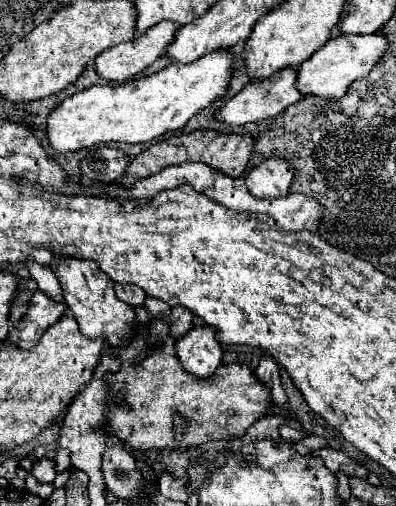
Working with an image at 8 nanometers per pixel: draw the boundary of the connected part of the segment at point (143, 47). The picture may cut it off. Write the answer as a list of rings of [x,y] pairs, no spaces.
[[[161,21],[133,41],[103,51],[95,59],[97,73],[109,81],[127,81],[139,75],[163,57],[167,47],[173,43],[177,29],[177,23]]]

